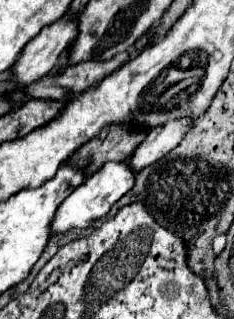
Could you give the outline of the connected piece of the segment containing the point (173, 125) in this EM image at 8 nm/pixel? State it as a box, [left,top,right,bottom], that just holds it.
[130,120,192,172]

